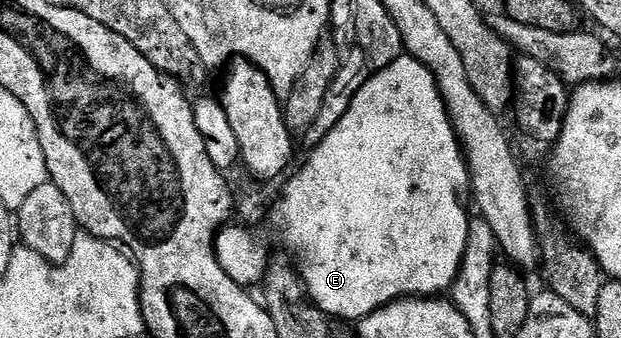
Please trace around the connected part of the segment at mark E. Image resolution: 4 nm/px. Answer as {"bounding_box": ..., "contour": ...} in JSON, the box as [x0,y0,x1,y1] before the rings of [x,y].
{"bounding_box":[274,57,472,321],"contour":[[[400,57],[383,71],[371,75],[369,81],[356,93],[356,97],[352,97],[352,105],[348,105],[348,113],[340,117],[336,129],[332,129],[332,133],[328,133],[328,137],[324,137],[324,141],[309,154],[310,160],[302,169],[285,180],[286,188],[274,207],[274,223],[278,226],[283,241],[294,250],[294,255],[298,258],[296,267],[310,298],[327,317],[361,321],[365,315],[379,311],[395,300],[407,297],[438,297],[453,288],[454,278],[462,267],[472,218],[471,212],[466,212],[466,202],[469,204],[472,199],[470,171],[466,168],[466,156],[462,154],[462,144],[450,123],[450,114],[446,111],[442,94],[438,91],[438,83],[424,64],[409,57]]]}

